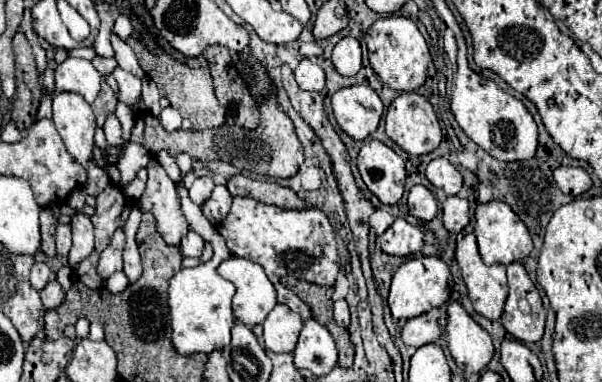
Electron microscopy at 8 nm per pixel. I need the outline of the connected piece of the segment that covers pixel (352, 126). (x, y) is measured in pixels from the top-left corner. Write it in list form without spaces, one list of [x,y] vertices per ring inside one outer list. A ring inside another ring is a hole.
[[[363,84],[337,90],[331,96],[331,108],[339,128],[353,140],[365,140],[373,134],[383,114],[381,98]]]

